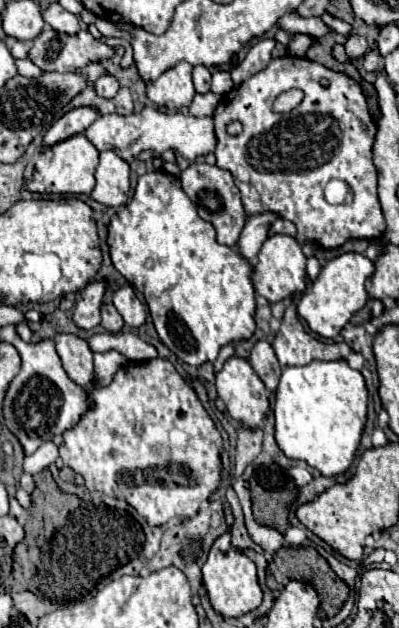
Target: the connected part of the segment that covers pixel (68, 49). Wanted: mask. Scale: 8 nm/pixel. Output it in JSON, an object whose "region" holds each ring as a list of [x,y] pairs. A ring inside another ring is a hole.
{"region":[[[44,28],[44,32],[34,40],[30,50],[30,60],[40,70],[54,72],[74,72],[84,68],[90,62],[102,62],[116,54],[114,46],[90,36],[88,30],[80,30],[74,36],[60,34],[52,28]]]}

